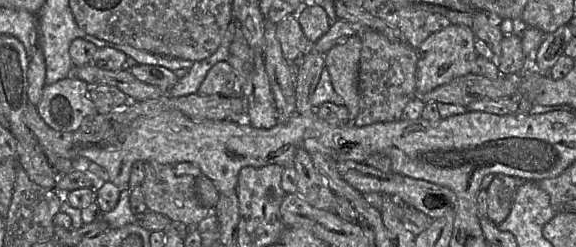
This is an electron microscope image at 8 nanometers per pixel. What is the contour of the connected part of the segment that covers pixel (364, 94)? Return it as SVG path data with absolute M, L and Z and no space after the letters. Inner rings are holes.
M376 32L360 34L359 110L353 124L357 127L401 119L404 108L416 94L417 53L408 43L393 42Z

